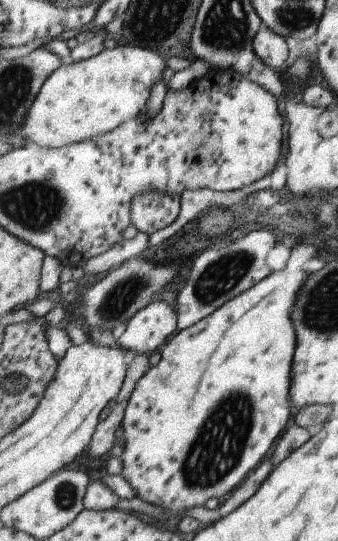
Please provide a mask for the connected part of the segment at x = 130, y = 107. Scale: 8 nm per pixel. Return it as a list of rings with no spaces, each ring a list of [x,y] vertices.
[[[153,40],[149,48],[143,46],[123,45],[103,52],[91,58],[61,65],[47,80],[32,107],[26,121],[20,128],[19,135],[29,143],[38,144],[41,148],[61,148],[68,144],[83,142],[129,124],[133,117],[145,113],[151,96],[151,87],[164,76],[166,59],[155,50]]]

